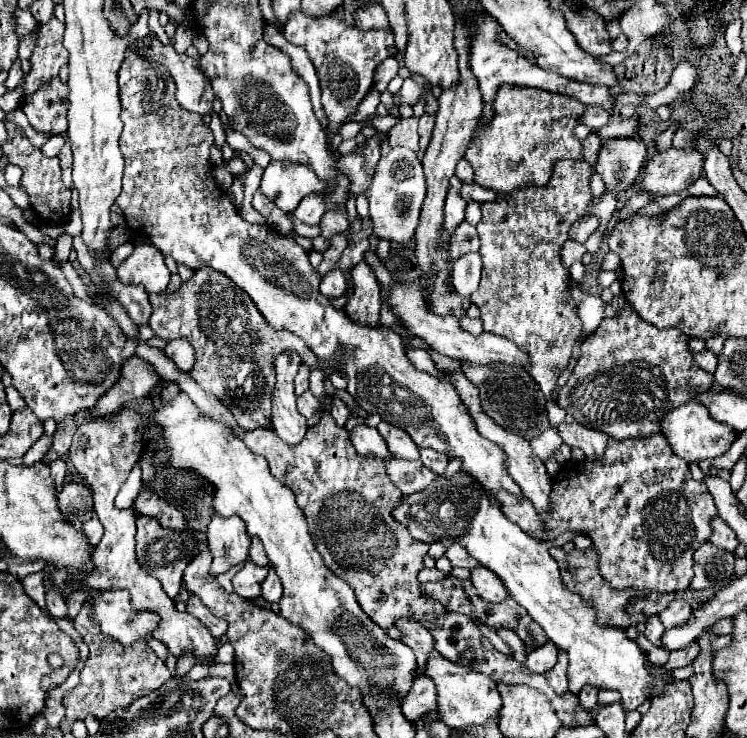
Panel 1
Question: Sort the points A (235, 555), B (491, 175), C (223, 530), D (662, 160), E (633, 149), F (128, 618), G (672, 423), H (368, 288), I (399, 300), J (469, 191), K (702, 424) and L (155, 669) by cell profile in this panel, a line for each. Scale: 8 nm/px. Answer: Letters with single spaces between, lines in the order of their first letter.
A C
B
D
E
F
G K
H
I
J
L

